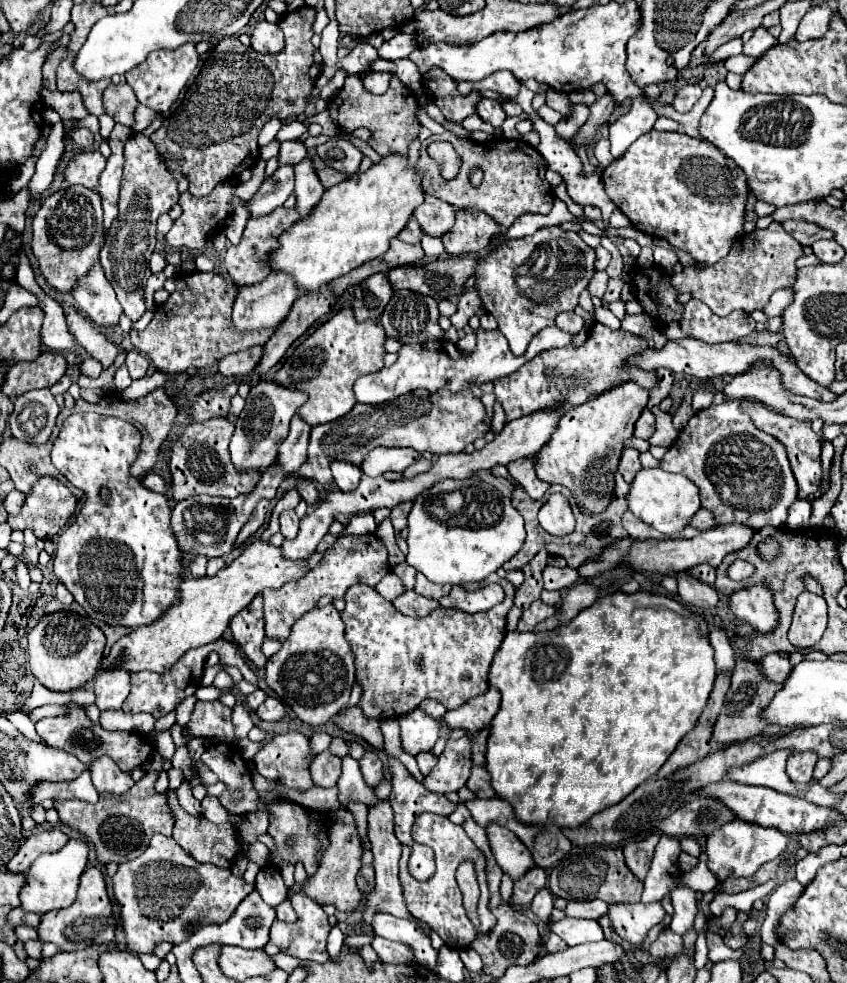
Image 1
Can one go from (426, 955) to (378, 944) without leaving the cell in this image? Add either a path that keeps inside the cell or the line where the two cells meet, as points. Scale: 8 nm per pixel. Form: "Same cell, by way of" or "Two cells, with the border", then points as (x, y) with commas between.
Two cells, with the border (375, 935), (380, 935), (389, 941), (406, 945), (406, 948), (413, 952), (416, 964)

